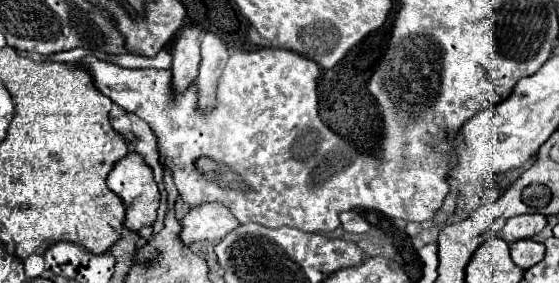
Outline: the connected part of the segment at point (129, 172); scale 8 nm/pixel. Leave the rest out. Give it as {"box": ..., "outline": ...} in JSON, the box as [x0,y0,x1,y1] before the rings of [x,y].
{"box":[107,152,161,232],"outline":[[[135,152],[127,154],[121,162],[117,162],[107,178],[107,185],[111,190],[115,190],[125,204],[125,210],[127,210],[125,230],[139,232],[143,226],[153,226],[153,222],[157,220],[157,208],[161,202],[161,194],[153,180],[153,170],[143,162],[139,154]]]}

